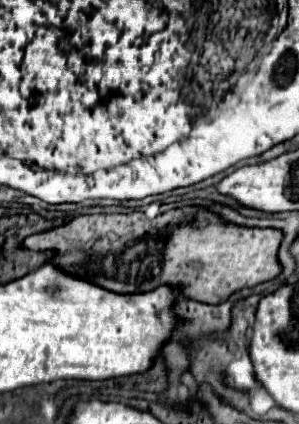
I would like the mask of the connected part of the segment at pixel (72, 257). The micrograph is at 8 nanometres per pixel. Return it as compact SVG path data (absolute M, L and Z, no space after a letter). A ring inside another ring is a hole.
M178 207L158 215L154 221L148 221L142 211L134 211L128 215L84 215L68 221L66 225L30 235L22 241L22 249L36 251L54 251L54 257L48 261L70 273L74 277L82 277L98 287L120 295L144 293L162 285L174 287L182 297L218 305L226 301L234 291L242 287L254 287L258 283L274 279L282 267L276 259L278 247L282 241L282 233L276 229L246 229L236 225L224 225L216 215L200 209L200 207Z

